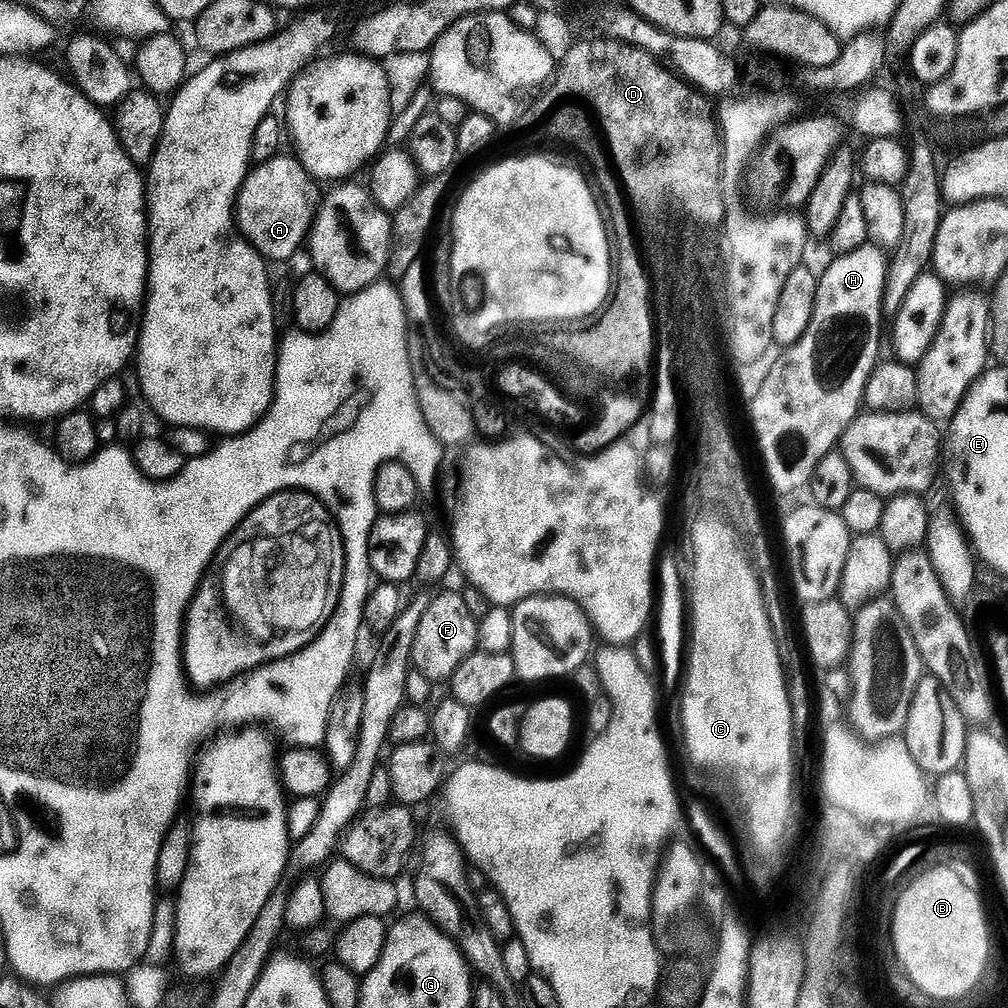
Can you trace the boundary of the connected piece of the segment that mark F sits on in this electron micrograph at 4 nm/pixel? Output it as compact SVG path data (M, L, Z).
M444 592L427 601L412 645L412 664L433 682L447 681L456 667L478 648L478 622L470 616L461 593Z

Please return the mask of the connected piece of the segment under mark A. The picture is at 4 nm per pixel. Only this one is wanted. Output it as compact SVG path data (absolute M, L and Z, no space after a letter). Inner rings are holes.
M281 154L275 156L270 162L255 165L244 179L244 185L236 198L236 219L239 231L268 262L273 262L272 260L287 262L296 251L305 247L322 199L321 185L306 171L299 159L289 156Z

